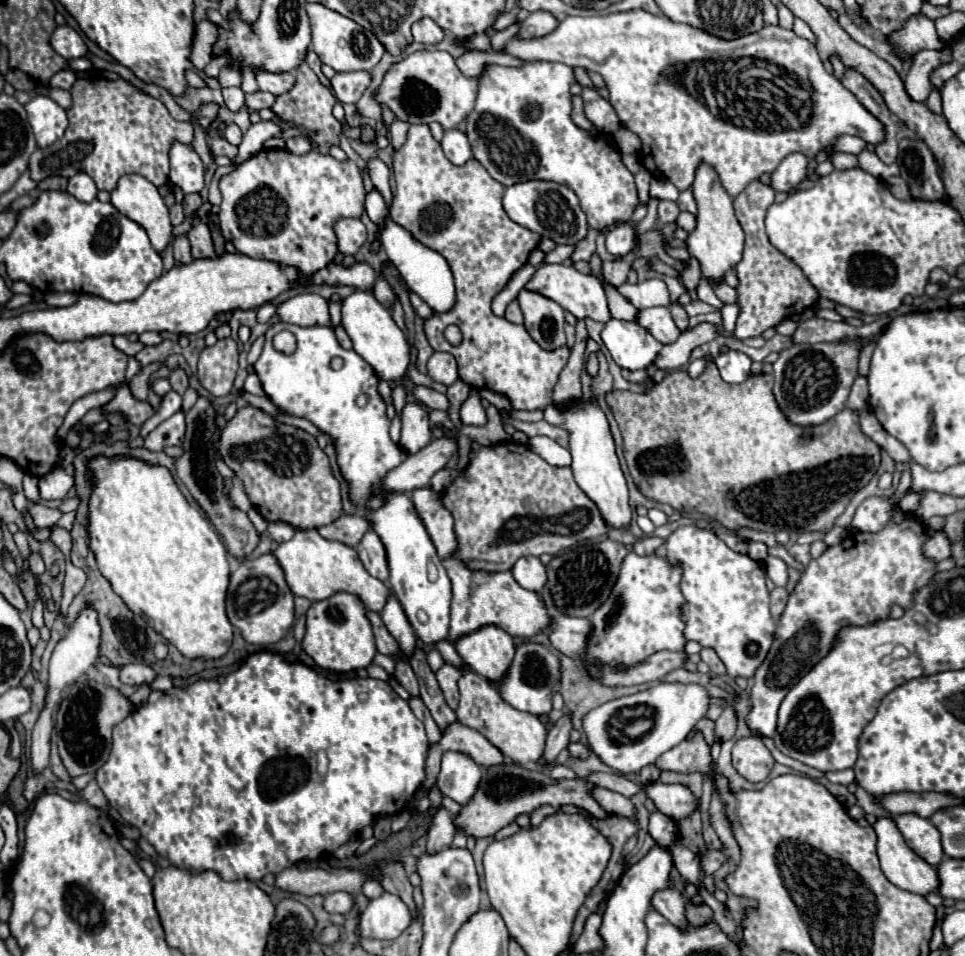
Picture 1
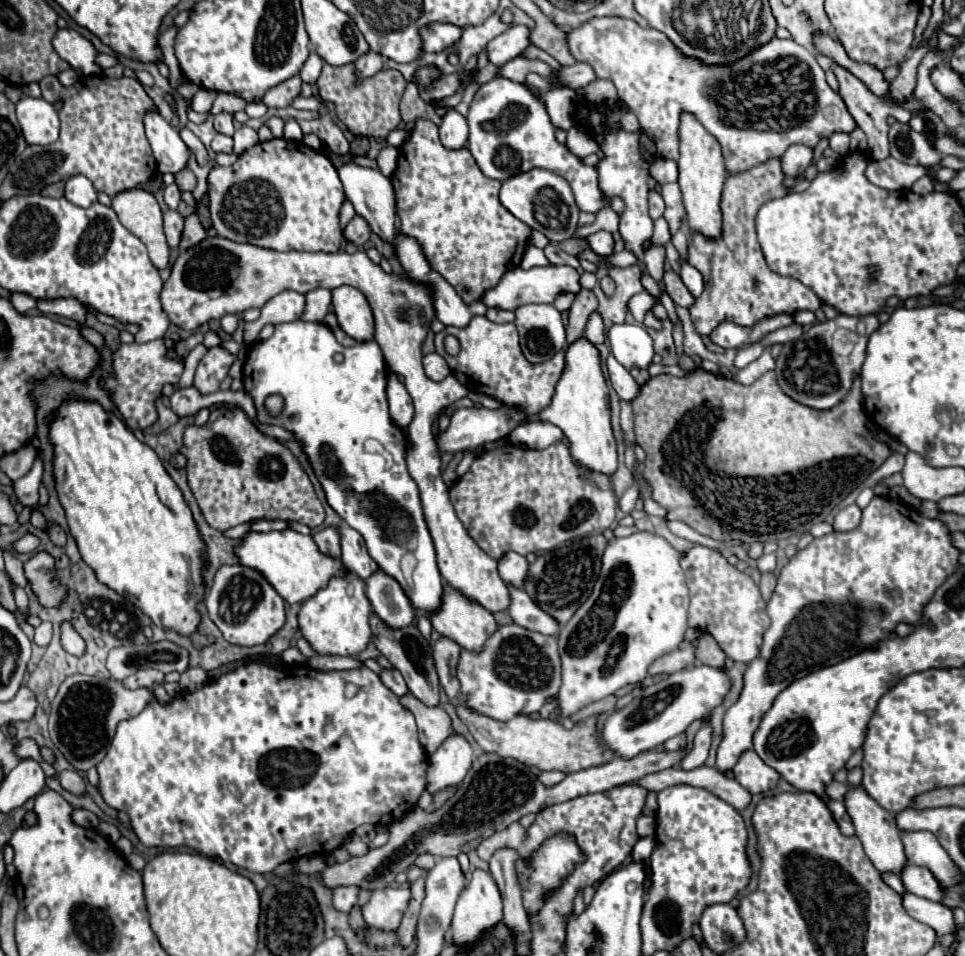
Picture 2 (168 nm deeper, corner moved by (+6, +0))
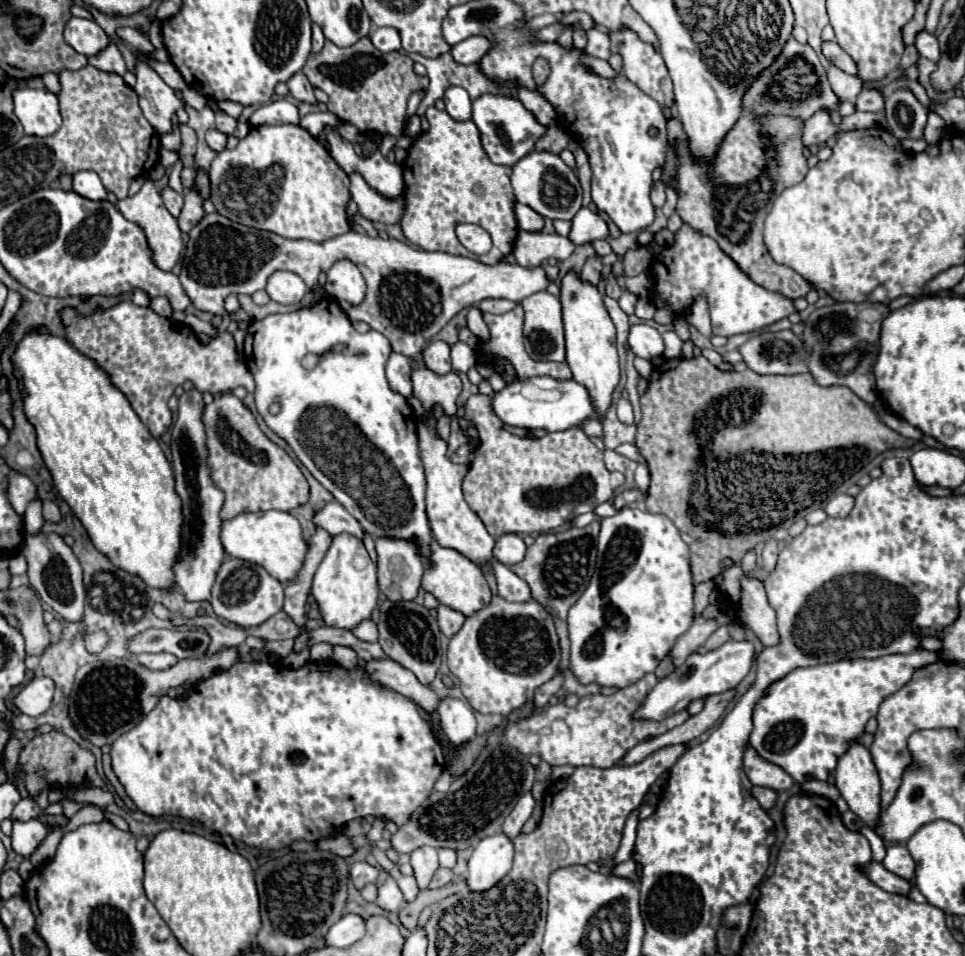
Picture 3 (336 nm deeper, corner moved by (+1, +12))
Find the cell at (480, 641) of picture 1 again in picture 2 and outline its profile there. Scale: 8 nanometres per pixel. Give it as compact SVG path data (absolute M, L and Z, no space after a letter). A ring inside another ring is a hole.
M444 586L442 606L430 616L430 622L438 634L454 640L468 652L482 652L482 644L486 644L488 636L498 628L494 616L486 608L448 586Z

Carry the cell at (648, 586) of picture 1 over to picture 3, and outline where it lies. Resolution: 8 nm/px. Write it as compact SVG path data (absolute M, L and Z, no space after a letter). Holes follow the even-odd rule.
M629 506L621 508L611 518L603 518L601 520L601 532L599 532L599 538L597 538L595 574L591 576L591 582L589 582L587 590L581 594L581 598L575 602L575 606L571 606L569 620L567 620L569 622L569 640L571 640L571 670L577 676L577 680L583 682L583 684L595 682L599 686L611 686L611 688L625 688L625 686L635 684L645 674L655 672L657 664L669 654L675 640L689 630L689 626L693 624L693 618L695 616L693 616L693 582L691 582L691 570L689 570L689 546L681 540L681 534L675 528L675 524L663 514L651 514L647 510L629 508Z

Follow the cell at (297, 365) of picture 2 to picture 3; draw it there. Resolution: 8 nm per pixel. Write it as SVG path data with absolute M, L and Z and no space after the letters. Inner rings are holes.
M329 294L311 308L291 314L269 314L263 320L253 320L245 336L245 362L257 384L255 404L265 424L291 446L313 478L317 478L369 534L375 538L415 538L421 554L429 556L431 530L425 514L425 472L417 446L417 416L407 404L407 398L391 390L385 378L385 362L389 354L389 340L375 330L359 334L341 310L337 298ZM337 344L343 348L337 354L329 354ZM307 354L327 356L317 366L305 368L301 362ZM273 402L281 406L277 416L269 414L269 406Z

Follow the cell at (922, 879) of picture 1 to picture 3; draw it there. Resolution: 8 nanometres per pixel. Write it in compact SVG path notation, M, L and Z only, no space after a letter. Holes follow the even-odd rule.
M855 740L855 744L851 744L851 748L847 748L847 752L839 758L839 764L835 766L835 786L847 800L851 812L855 812L867 826L873 828L881 814L881 800L879 800L881 782L869 750L863 744L859 744L859 740Z

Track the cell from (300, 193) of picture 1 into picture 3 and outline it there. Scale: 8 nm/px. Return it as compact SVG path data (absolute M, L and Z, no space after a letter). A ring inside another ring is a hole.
M301 126L251 128L235 150L215 156L209 178L215 210L233 222L311 242L325 242L351 230L345 212L351 200L349 176L335 164L327 148Z

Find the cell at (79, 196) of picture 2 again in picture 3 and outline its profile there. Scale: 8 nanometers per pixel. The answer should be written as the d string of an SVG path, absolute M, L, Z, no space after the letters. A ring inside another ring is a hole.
M77 172L73 176L73 190L83 196L83 198L89 198L89 200L107 200L107 190L103 188L99 176L95 172Z

